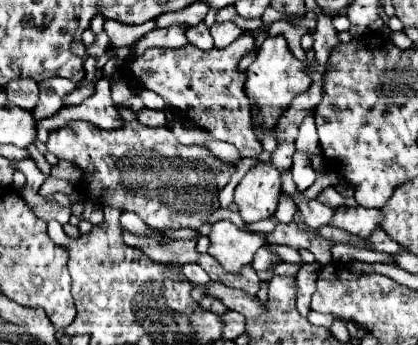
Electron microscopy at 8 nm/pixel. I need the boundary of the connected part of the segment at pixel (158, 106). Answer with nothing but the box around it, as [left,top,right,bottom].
[140,89,166,111]

